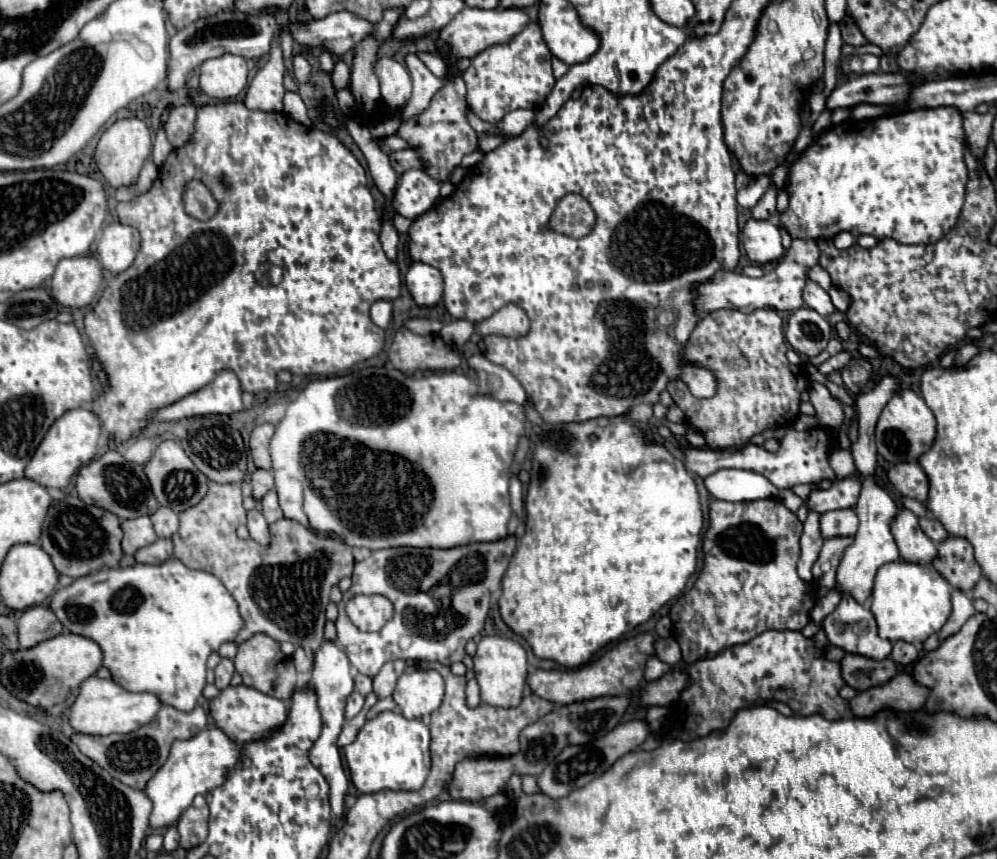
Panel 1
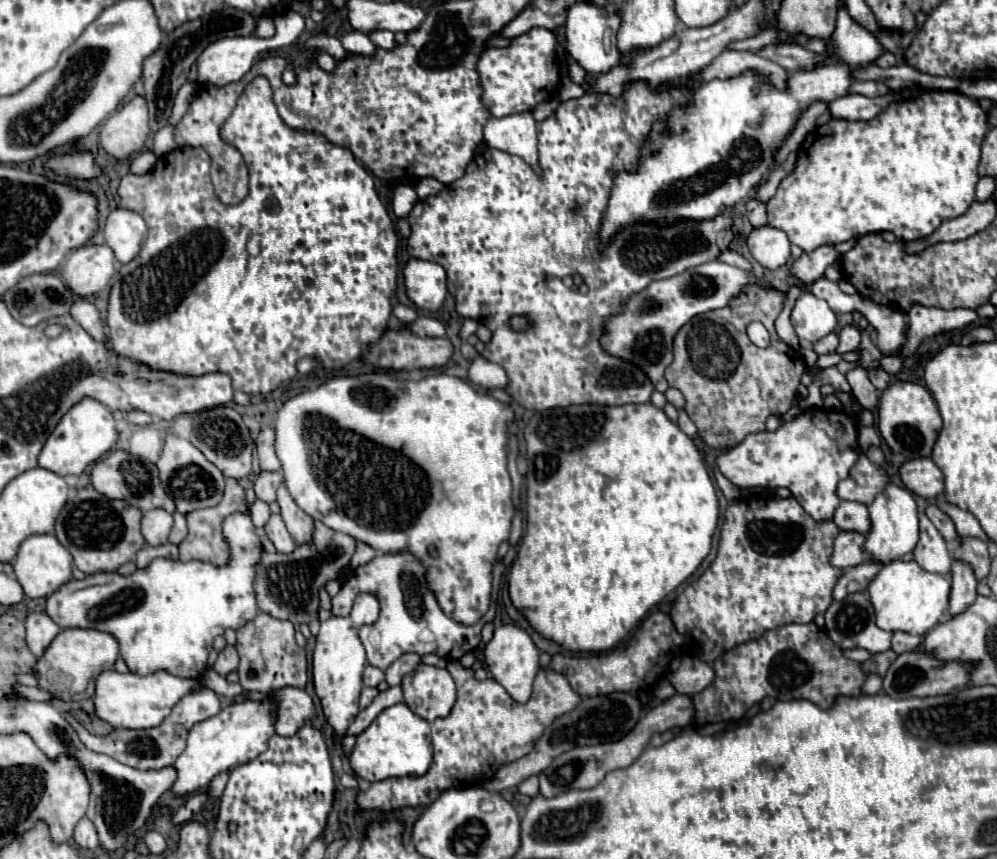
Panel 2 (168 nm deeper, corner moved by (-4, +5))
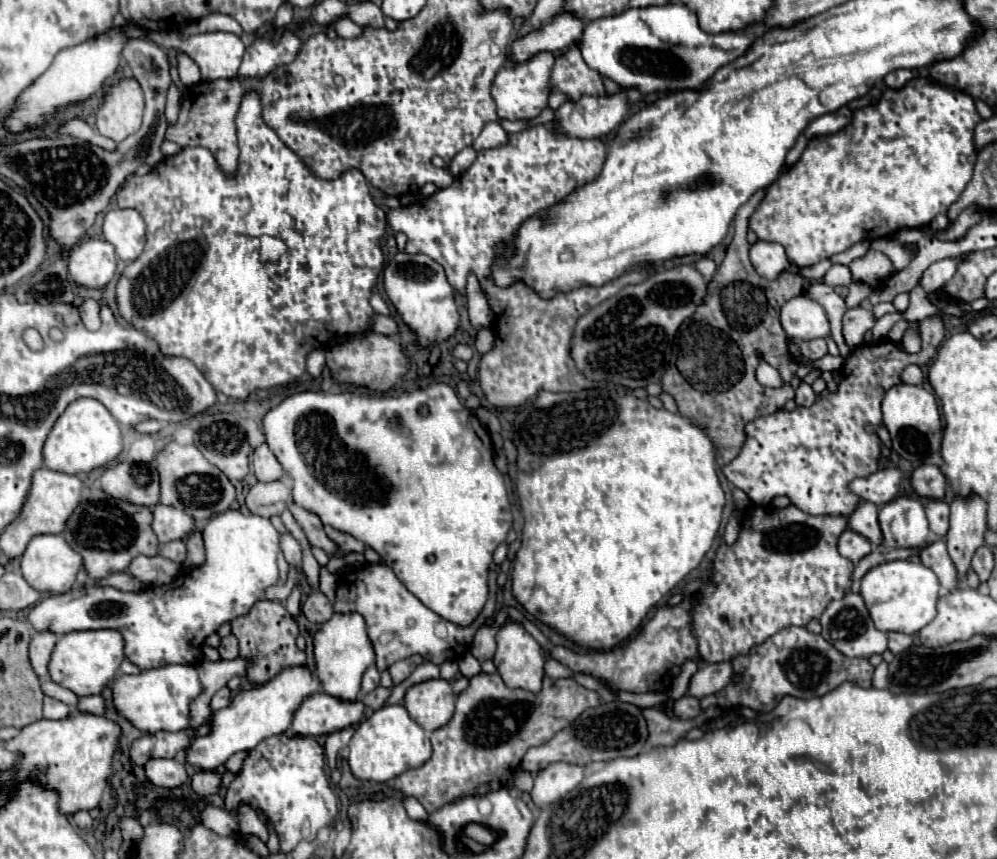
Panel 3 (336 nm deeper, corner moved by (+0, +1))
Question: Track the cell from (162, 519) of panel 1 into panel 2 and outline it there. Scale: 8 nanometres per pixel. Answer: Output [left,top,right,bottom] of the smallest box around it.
[169,512,187,546]

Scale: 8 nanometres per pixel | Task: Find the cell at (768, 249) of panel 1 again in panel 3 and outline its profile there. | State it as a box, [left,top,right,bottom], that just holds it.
[749,240,789,280]

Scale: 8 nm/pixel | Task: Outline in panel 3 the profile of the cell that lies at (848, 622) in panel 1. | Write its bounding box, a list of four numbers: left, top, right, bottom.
[819,592,887,658]

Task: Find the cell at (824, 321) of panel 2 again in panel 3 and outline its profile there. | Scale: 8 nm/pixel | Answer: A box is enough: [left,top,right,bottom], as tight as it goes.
[781,296,829,340]

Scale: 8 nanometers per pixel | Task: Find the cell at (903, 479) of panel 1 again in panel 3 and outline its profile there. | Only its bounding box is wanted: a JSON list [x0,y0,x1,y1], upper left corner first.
[911,464,947,500]

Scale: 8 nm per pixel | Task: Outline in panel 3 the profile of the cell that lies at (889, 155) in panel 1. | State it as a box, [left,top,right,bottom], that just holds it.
[749,76,981,266]

